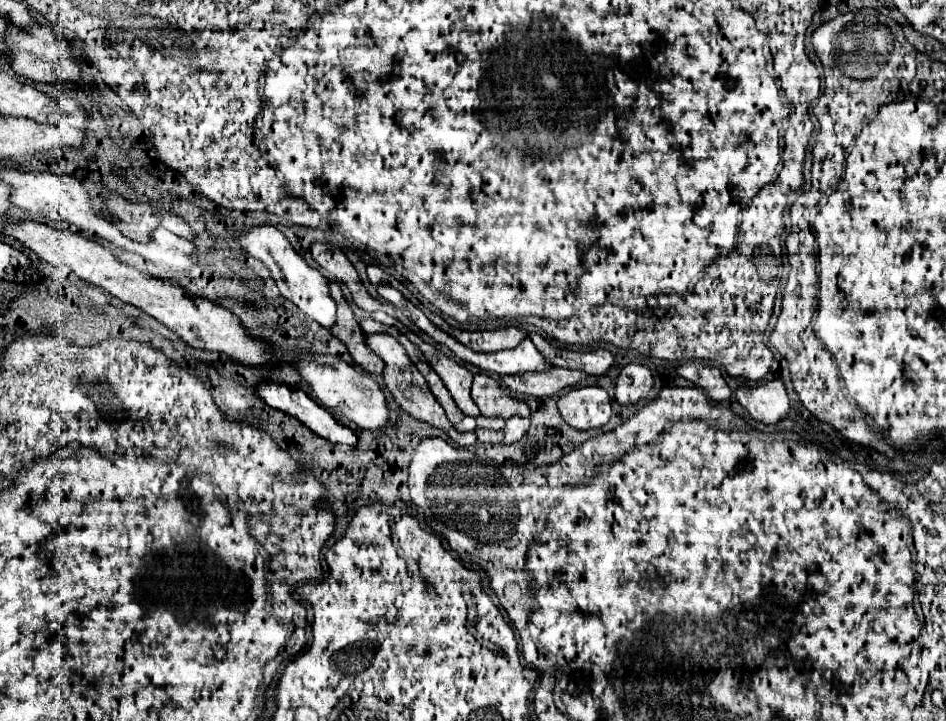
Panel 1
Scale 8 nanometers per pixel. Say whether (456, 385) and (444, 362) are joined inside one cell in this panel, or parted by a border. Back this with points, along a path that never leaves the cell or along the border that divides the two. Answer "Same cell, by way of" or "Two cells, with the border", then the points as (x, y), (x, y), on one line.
Same cell, by way of (452, 374)

